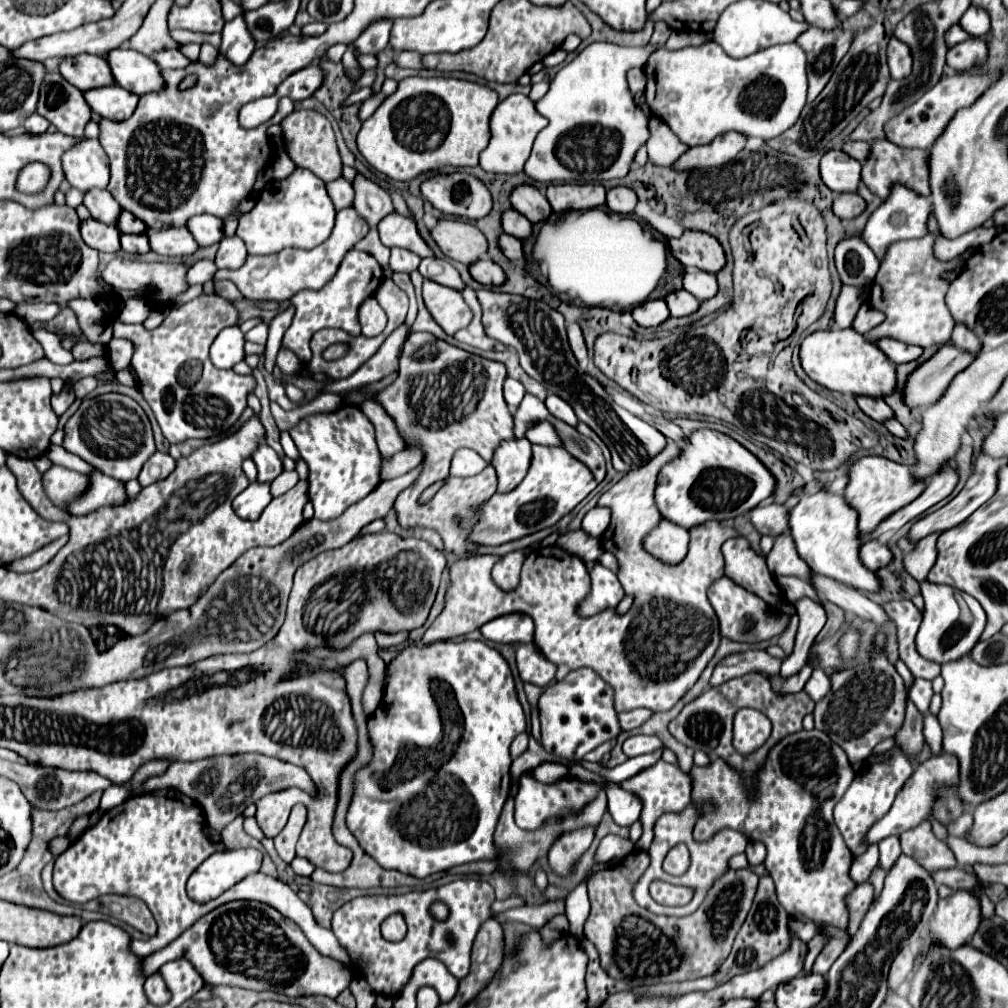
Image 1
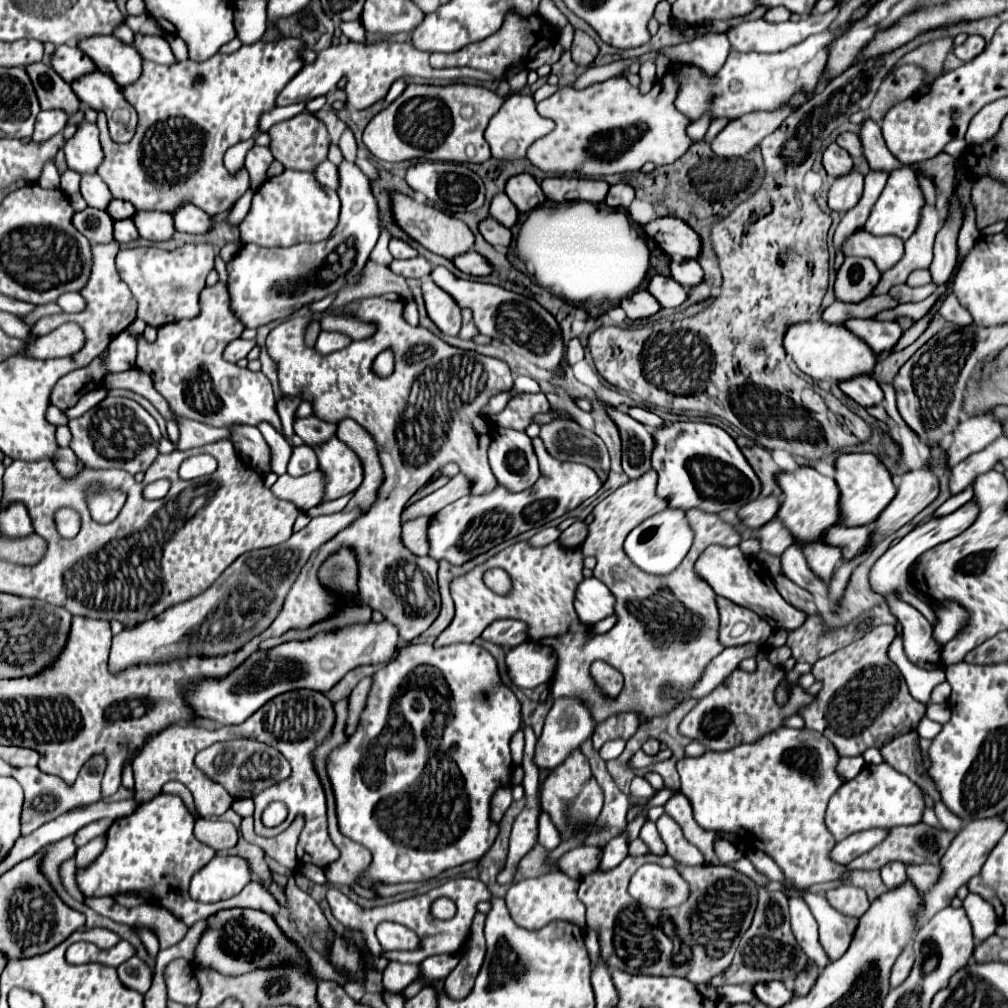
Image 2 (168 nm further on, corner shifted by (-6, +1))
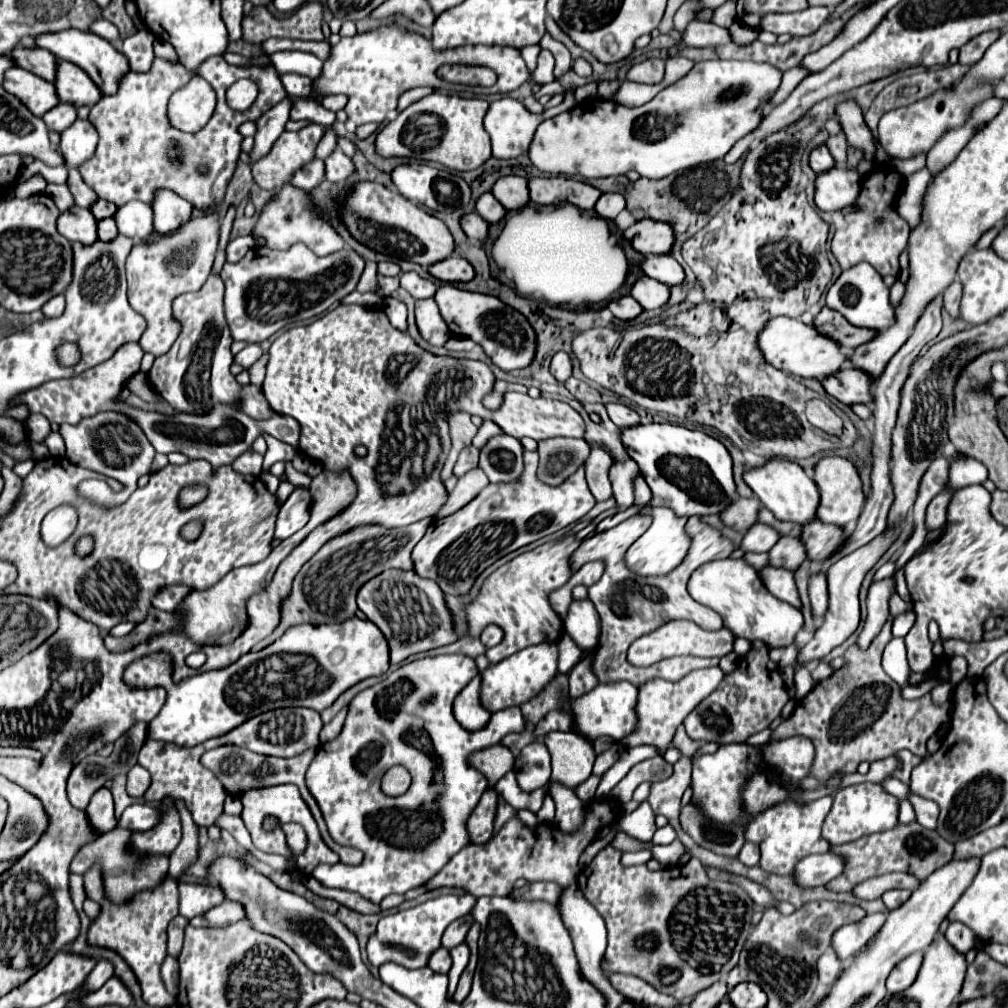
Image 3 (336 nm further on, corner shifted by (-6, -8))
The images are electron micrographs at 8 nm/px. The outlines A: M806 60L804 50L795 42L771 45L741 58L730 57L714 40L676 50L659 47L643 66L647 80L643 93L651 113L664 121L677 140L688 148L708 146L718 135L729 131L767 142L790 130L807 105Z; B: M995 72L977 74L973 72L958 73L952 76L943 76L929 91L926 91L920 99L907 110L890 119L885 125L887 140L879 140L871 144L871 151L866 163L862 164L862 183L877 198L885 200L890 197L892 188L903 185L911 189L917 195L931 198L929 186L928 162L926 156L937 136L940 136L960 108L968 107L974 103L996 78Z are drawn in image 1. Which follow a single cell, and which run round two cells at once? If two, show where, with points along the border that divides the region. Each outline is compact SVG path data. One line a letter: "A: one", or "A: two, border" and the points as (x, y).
A: one
B: two, border (886, 140), (900, 146), (928, 150)

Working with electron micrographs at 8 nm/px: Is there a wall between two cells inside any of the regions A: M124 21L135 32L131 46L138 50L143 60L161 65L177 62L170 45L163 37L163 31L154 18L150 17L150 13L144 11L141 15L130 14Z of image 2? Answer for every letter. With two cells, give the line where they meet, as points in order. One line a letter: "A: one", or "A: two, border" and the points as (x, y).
A: two, border (135, 33), (147, 32), (162, 36)

